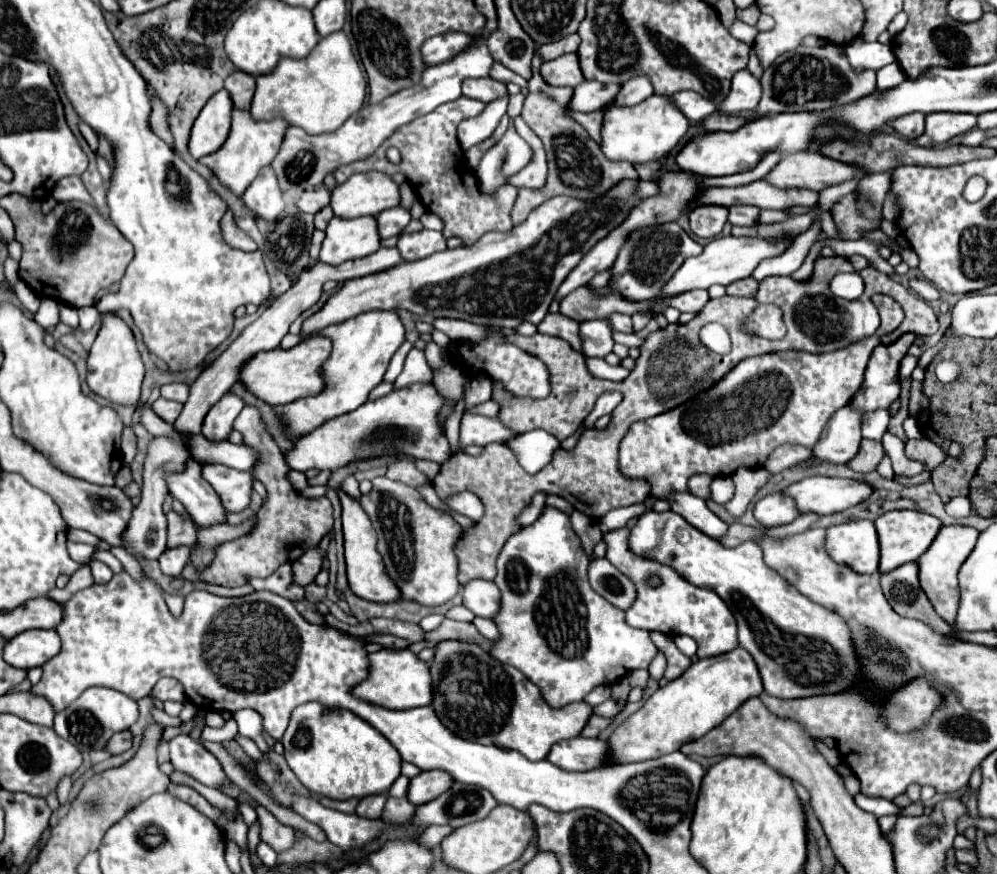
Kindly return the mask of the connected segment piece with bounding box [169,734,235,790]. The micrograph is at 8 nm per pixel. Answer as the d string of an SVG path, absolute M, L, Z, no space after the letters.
M183 734L175 736L169 742L169 748L171 748L171 764L177 772L183 772L215 790L227 790L235 786L225 776L219 760L201 744L193 742L189 736Z

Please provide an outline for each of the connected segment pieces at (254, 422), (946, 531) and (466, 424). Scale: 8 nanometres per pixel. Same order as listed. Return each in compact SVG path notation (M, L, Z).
M245 406L241 410L241 414L235 420L235 430L239 430L243 434L243 442L247 446L253 446L261 452L261 460L259 460L257 468L253 470L253 476L265 484L267 498L265 498L261 510L255 514L253 530L241 538L221 544L215 552L213 564L209 568L205 568L203 572L195 572L193 566L187 564L181 574L187 580L203 580L209 584L219 584L219 586L243 586L249 582L249 578L267 578L281 564L293 562L301 550L315 548L321 542L321 538L327 536L333 528L331 502L325 496L313 498L313 500L301 498L287 482L285 474L289 472L289 466L285 466L279 446L267 432L261 412L255 406Z
M961 524L955 526L943 526L939 530L939 534L933 540L933 546L929 546L929 550L925 554L921 554L917 558L917 566L919 566L919 584L923 588L923 592L927 594L929 602L933 604L935 612L941 614L941 618L949 624L955 626L955 616L957 616L957 604L959 604L959 584L957 584L957 572L959 566L965 562L965 558L971 554L971 550L975 548L979 532L975 528L967 528Z
M465 414L459 426L459 448L463 450L465 446L471 446L471 444L487 446L489 442L505 442L511 436L515 436L515 432L503 426L497 418Z

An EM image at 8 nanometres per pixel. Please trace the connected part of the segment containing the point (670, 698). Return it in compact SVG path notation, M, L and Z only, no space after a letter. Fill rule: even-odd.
M741 646L719 656L695 660L681 678L661 686L653 696L643 702L643 706L635 714L631 714L621 726L613 730L607 740L607 764L631 764L675 752L685 742L697 740L707 734L713 726L721 724L733 710L737 710L741 702L759 696L761 692L763 684L757 666L751 654Z

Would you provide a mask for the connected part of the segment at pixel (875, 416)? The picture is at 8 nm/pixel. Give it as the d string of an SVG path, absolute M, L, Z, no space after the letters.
M873 412L869 414L869 418L865 420L865 426L863 426L863 438L871 438L871 440L881 440L883 432L887 430L887 424L889 424L889 412Z

